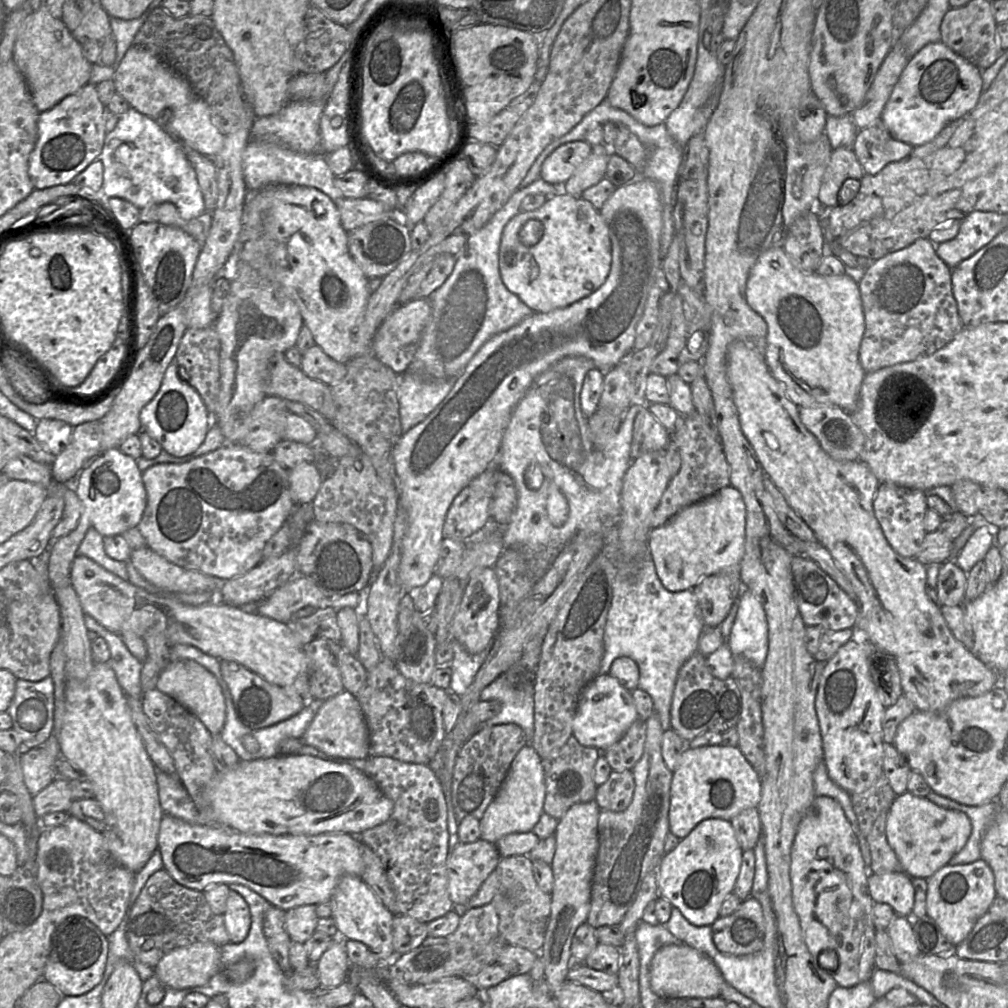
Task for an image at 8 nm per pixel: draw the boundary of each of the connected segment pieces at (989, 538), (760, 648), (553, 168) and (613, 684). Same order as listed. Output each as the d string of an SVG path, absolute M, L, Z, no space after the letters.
M982 526L975 529L957 555L954 563L966 574L978 562L984 560L988 550L995 544L995 531Z
M743 588L739 607L727 639L733 656L743 656L756 667L762 668L768 653L768 625L759 600Z
M585 140L558 147L542 164L540 177L554 186L562 186L587 159L592 146Z
M599 674L582 691L573 719L573 736L586 747L603 752L619 741L630 725L638 719L632 693L609 674Z

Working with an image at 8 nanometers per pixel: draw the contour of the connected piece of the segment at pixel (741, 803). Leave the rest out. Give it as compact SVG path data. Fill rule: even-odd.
M709 745L686 748L673 771L670 791L669 831L683 839L703 820L731 820L741 811L758 807L761 778L738 746Z

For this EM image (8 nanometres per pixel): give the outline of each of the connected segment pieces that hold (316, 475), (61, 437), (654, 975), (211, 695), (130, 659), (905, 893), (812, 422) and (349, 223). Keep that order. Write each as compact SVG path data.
M302 462L289 470L290 496L295 505L312 503L323 478L314 463Z
M53 419L37 421L34 437L53 455L59 455L70 443L73 427Z
M685 943L661 947L650 964L650 987L658 996L708 998L719 996L725 979L716 964L703 952Z
M173 659L161 671L156 689L169 695L193 715L211 732L221 734L226 719L226 703L216 677L199 663L188 659Z
M85 615L85 625L89 631L104 638L110 649L109 665L113 669L126 697L142 700L141 671L143 662L139 661L127 648L119 635L111 632L95 618Z
M868 870L868 892L874 903L891 906L896 915L908 917L912 913L915 892L904 871L874 874Z
M835 405L806 406L799 407L799 418L831 458L838 461L859 460L864 448L865 437L848 412Z
M340 198L333 200L340 212L341 224L346 231L354 230L373 221L402 218L403 209L389 209L370 198Z

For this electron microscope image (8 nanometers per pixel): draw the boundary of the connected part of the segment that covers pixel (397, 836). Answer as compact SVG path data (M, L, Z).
M369 755L361 771L393 802L392 813L386 822L367 829L356 837L379 857L394 889L399 915L422 923L429 923L444 916L453 909L454 904L448 893L446 861L449 855L449 832L447 807L439 779L428 764L407 763L386 756Z

